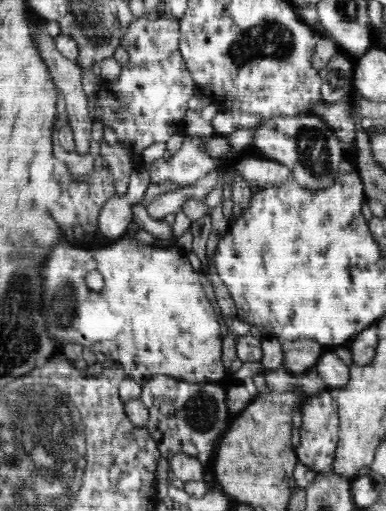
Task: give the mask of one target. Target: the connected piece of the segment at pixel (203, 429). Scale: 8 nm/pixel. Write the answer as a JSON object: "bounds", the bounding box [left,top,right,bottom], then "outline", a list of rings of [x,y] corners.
{"bounds":[139,375,231,464],"outline":[[[166,375],[153,376],[147,381],[139,397],[149,409],[145,426],[156,440],[160,456],[170,458],[177,453],[185,453],[207,464],[221,428],[225,428],[231,416],[226,395],[227,389],[220,382],[199,386]]]}

